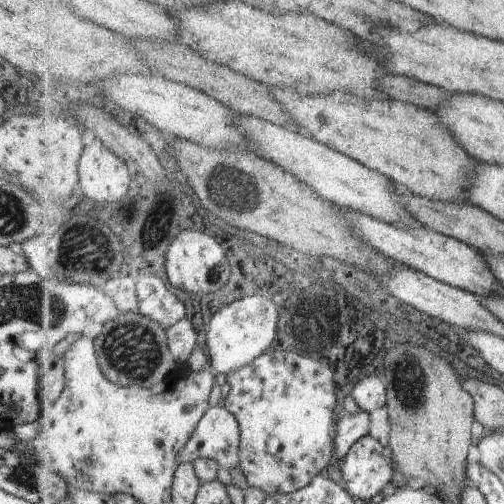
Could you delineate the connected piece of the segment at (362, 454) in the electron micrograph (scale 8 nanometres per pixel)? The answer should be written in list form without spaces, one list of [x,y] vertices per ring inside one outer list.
[[[367,435],[356,442],[340,466],[349,494],[371,500],[391,482],[393,466],[383,454],[385,448],[373,436]]]

